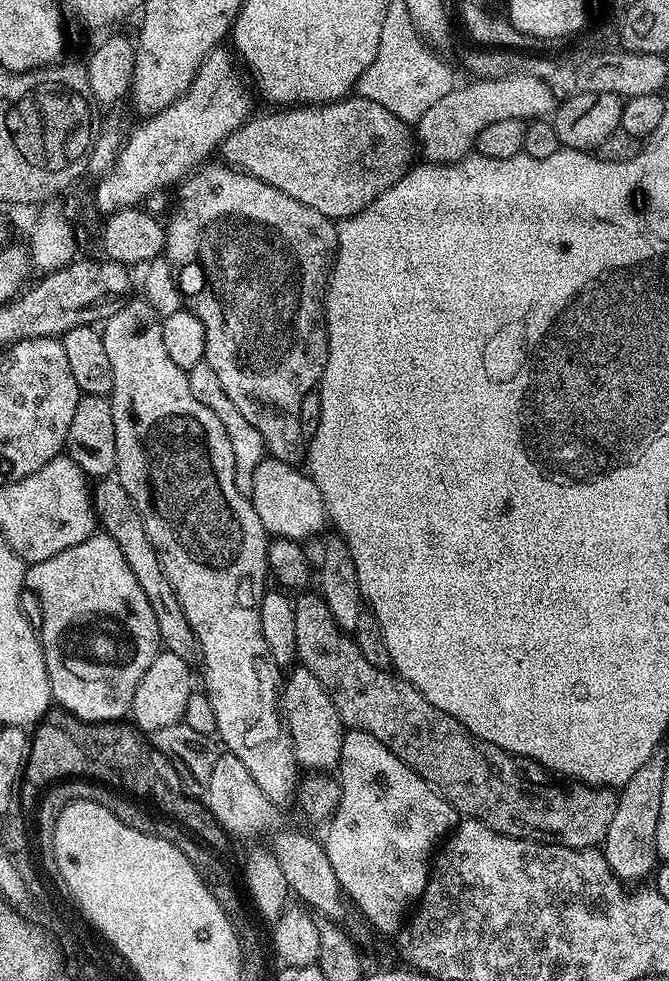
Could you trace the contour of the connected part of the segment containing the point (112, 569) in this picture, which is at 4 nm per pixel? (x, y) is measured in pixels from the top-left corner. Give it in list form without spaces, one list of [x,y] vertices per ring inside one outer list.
[[[93,534],[86,542],[70,546],[70,550],[62,550],[62,554],[46,558],[46,562],[31,565],[24,573],[24,583],[40,603],[38,635],[53,701],[80,720],[123,721],[132,711],[134,690],[138,690],[142,674],[150,670],[150,662],[154,662],[156,653],[161,651],[162,641],[158,622],[154,622],[154,610],[150,610],[150,602],[146,602],[146,594],[142,594],[134,570],[126,566],[118,542],[103,534]]]

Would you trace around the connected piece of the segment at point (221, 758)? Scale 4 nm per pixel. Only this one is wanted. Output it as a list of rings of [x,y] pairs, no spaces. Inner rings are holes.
[[[222,752],[217,755],[204,800],[212,816],[218,819],[219,824],[228,833],[269,835],[278,832],[283,827],[281,807],[271,802],[270,798],[259,789],[249,770],[232,753]]]

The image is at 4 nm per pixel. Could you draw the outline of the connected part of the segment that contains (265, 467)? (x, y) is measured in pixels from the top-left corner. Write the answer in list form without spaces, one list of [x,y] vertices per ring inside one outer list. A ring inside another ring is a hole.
[[[275,458],[258,462],[252,475],[250,499],[265,530],[281,540],[304,542],[326,524],[322,494],[318,486],[314,486],[312,477],[307,471]]]

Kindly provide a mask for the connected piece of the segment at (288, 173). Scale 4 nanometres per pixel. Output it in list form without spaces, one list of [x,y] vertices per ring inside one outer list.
[[[359,94],[349,95],[330,104],[288,106],[283,110],[272,110],[269,116],[253,115],[243,128],[231,132],[222,145],[223,159],[233,168],[241,169],[290,194],[298,202],[318,210],[333,222],[357,216],[370,202],[374,202],[390,186],[394,186],[414,167],[412,159],[418,156],[418,140],[409,121],[398,118]]]

